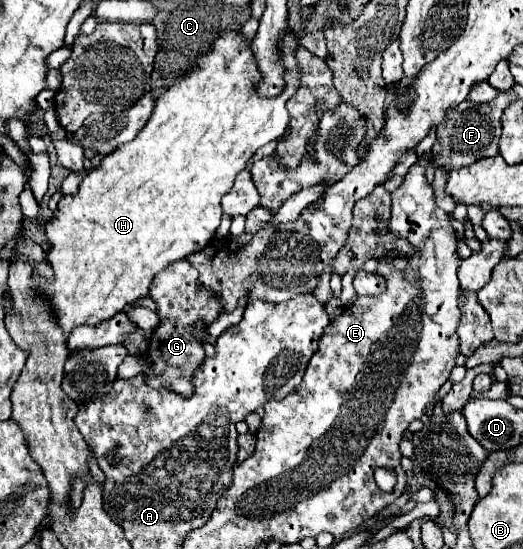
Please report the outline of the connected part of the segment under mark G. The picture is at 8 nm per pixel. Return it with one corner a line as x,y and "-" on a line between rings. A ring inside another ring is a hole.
186,259
168,265
168,269
160,271
154,277
150,285
150,297
156,303
156,313
160,317
160,323
152,331
148,351
144,353
146,359
144,377
148,379
146,383
152,389
164,387
188,399
194,393
192,375
204,363
204,349
202,349
204,339
196,335
196,323
198,321
204,321
206,325
212,323
222,313
222,303
218,297
214,297
210,289
206,287
202,289
198,285
198,273

